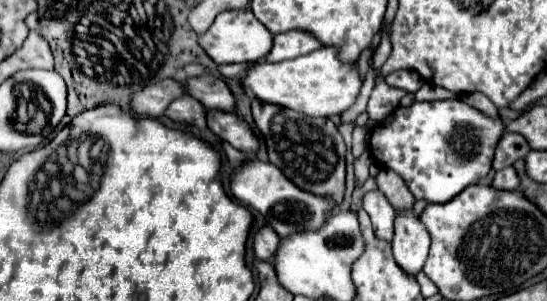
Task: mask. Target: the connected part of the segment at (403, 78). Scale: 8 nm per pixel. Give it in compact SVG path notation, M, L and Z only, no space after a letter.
M394 70L386 76L386 82L394 88L402 88L406 92L416 92L422 86L422 78L414 70Z

